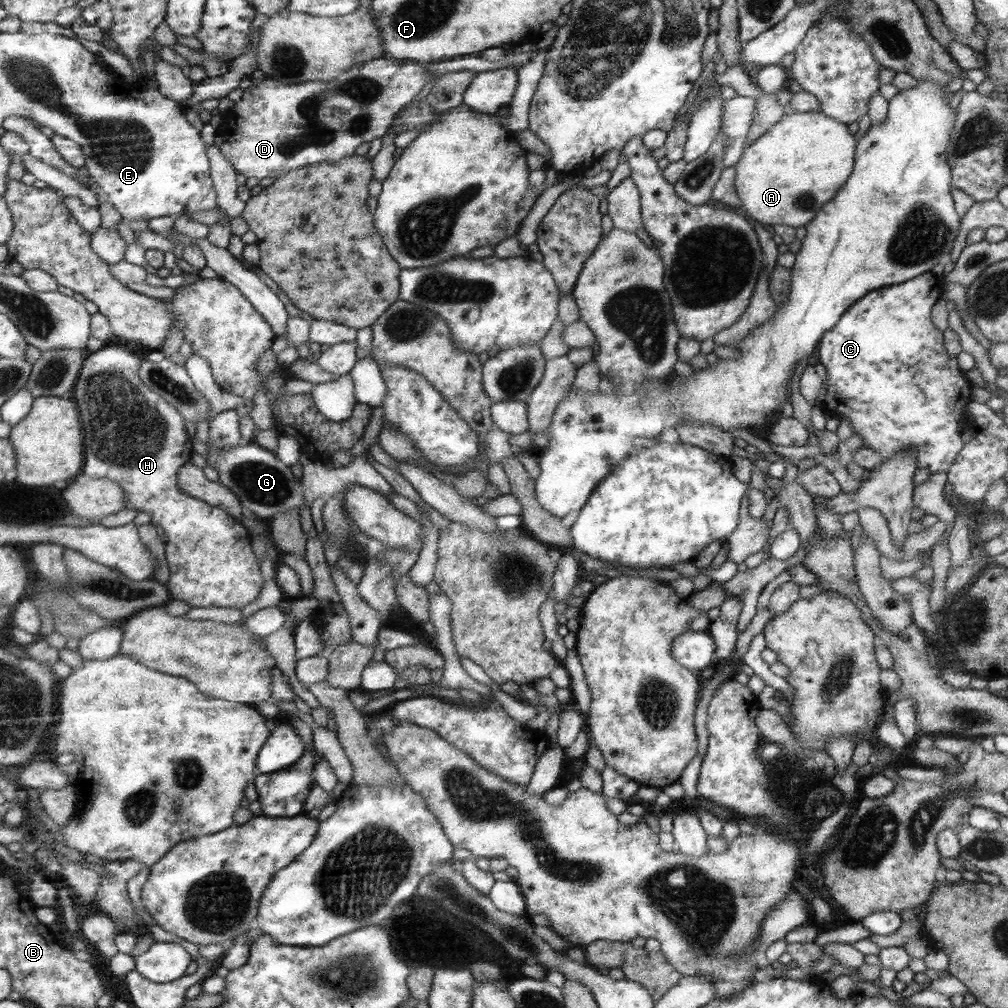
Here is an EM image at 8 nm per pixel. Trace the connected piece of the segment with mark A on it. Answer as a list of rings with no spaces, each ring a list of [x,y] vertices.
[[[820,111],[789,112],[755,143],[744,146],[735,168],[735,192],[741,210],[767,228],[773,224],[799,227],[811,221],[821,204],[830,202],[854,170],[853,136],[845,124]]]

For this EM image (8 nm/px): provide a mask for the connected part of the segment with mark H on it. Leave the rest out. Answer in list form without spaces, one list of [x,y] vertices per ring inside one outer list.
[[[130,344],[126,347],[117,345],[104,345],[101,349],[90,353],[87,356],[83,370],[80,372],[78,383],[75,385],[72,397],[77,400],[79,404],[79,410],[81,410],[81,416],[83,416],[83,426],[85,426],[85,436],[87,436],[87,468],[85,468],[85,474],[91,478],[103,478],[109,479],[117,484],[121,485],[121,488],[126,492],[126,508],[133,508],[136,512],[147,512],[150,518],[150,524],[154,527],[161,528],[161,532],[167,537],[167,548],[164,551],[164,557],[169,569],[169,578],[166,584],[166,589],[170,593],[172,599],[183,600],[187,602],[191,607],[211,607],[211,606],[223,606],[242,609],[247,606],[249,602],[257,599],[260,592],[263,580],[261,580],[261,574],[259,574],[259,564],[255,560],[254,552],[251,552],[249,548],[249,534],[247,529],[242,524],[237,524],[231,516],[227,516],[223,510],[214,506],[209,506],[203,500],[193,498],[186,495],[177,486],[177,471],[180,466],[183,466],[187,460],[189,460],[189,454],[191,454],[191,444],[189,444],[189,438],[185,430],[185,421],[183,420],[181,413],[174,407],[166,402],[163,397],[160,397],[157,393],[154,393],[144,385],[139,376],[137,376],[137,370],[141,364],[141,359],[130,351]]]

